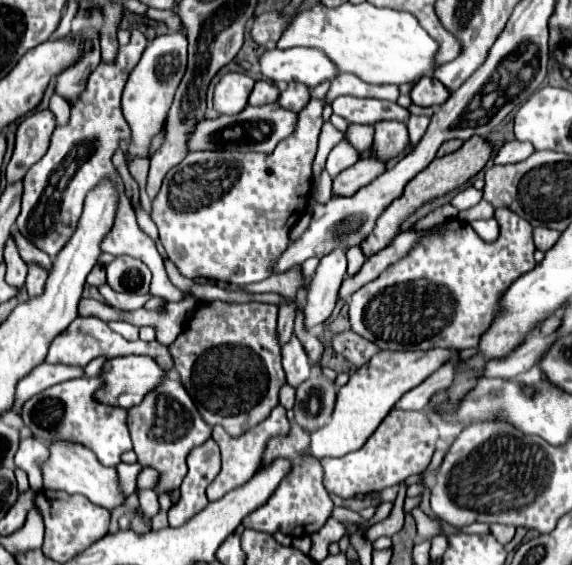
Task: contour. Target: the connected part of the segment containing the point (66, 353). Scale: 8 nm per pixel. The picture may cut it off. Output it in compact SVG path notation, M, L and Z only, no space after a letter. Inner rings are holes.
M76 318L70 324L70 328L66 328L62 334L58 334L52 340L50 350L48 350L44 362L46 364L70 364L70 366L82 366L84 368L90 360L94 360L98 356L104 356L106 360L112 360L112 358L126 356L126 354L146 354L146 356L152 356L154 360L158 360L158 364L162 364L162 368L172 370L172 358L170 358L170 352L168 352L166 346L158 344L156 340L154 342L142 342L142 340L128 342L120 334L112 332L108 328L108 324L104 324L98 318Z

